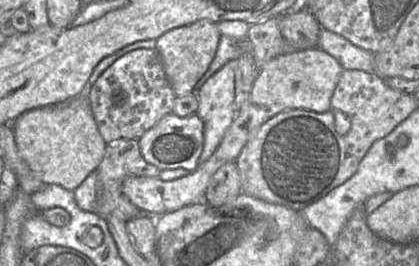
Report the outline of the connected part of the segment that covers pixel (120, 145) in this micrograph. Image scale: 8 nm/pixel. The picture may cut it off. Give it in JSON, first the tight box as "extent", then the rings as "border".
{"extent":[96,139,161,221],"border":[[[120,139],[107,144],[102,161],[97,168],[97,205],[96,213],[105,219],[109,215],[118,215],[129,221],[140,215],[140,210],[122,191],[122,185],[127,177],[146,176],[158,177],[161,170],[148,163],[142,156],[138,139]]]}

